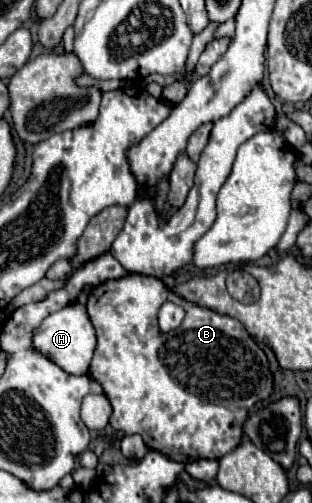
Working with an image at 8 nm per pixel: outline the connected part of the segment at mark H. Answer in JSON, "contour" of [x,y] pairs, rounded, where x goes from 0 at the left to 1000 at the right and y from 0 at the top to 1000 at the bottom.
{"contour":[[[234,600],[189,620],[170,620],[151,628],[131,644],[131,652],[112,656],[112,692],[131,696],[157,716],[189,724],[221,744],[272,744],[285,736],[292,708],[304,700],[304,656],[292,648],[292,636],[279,628],[279,616],[266,604]]]}

